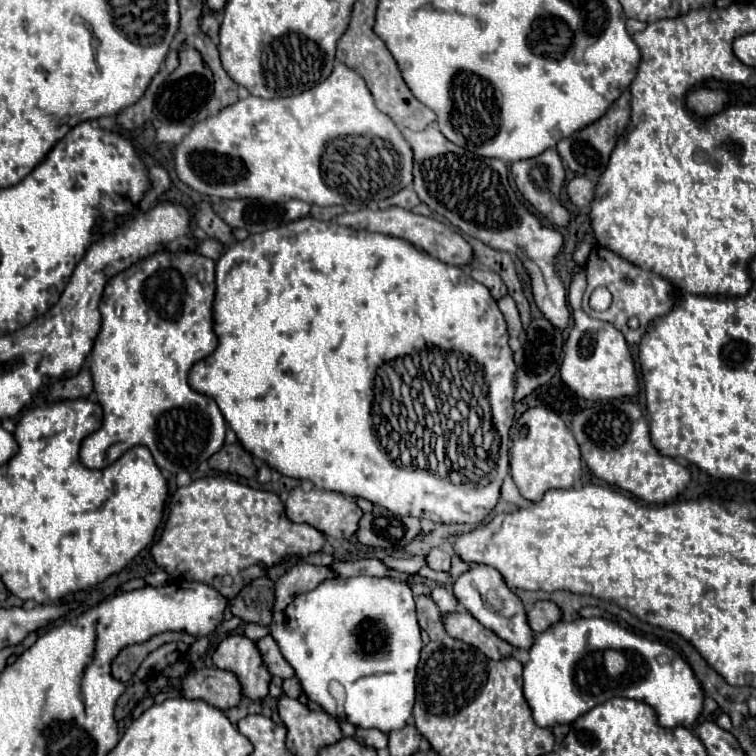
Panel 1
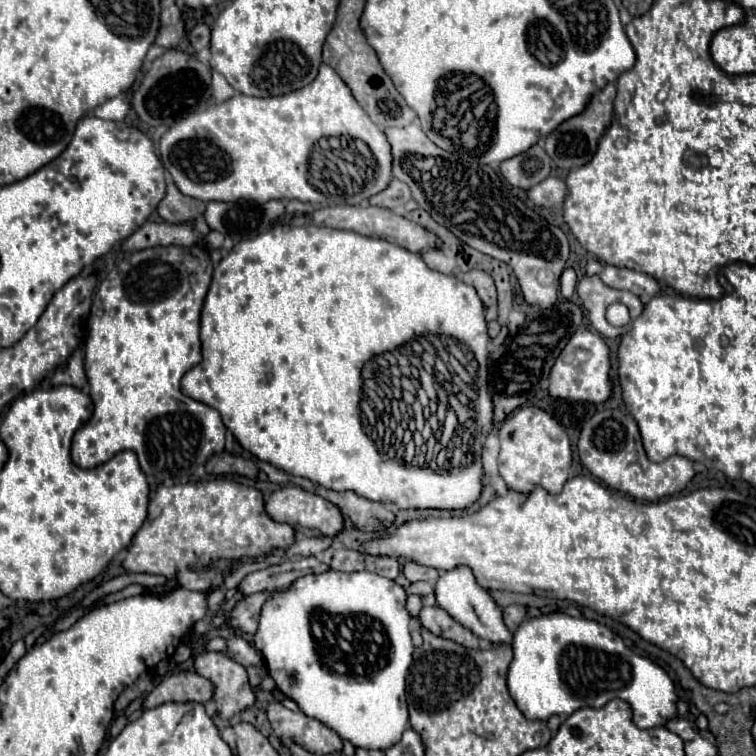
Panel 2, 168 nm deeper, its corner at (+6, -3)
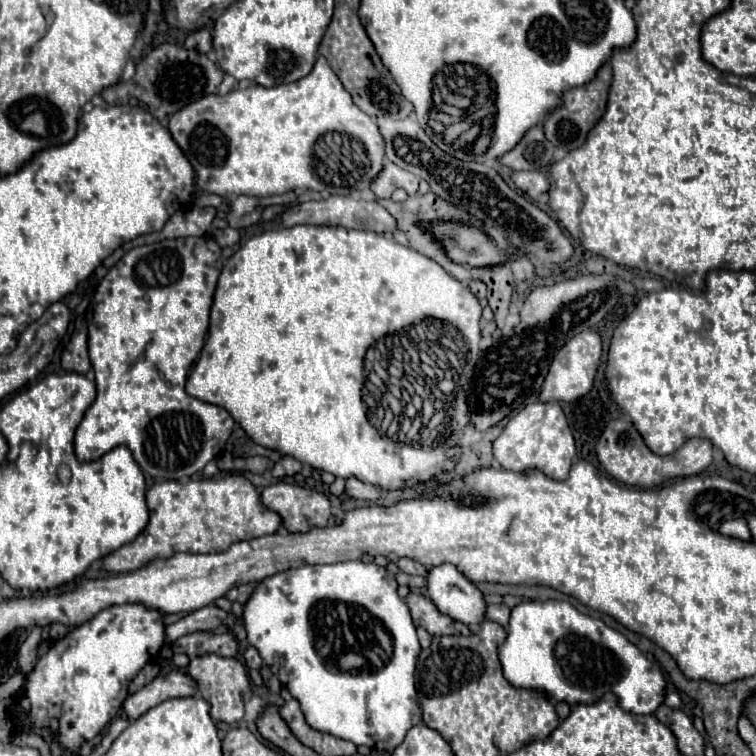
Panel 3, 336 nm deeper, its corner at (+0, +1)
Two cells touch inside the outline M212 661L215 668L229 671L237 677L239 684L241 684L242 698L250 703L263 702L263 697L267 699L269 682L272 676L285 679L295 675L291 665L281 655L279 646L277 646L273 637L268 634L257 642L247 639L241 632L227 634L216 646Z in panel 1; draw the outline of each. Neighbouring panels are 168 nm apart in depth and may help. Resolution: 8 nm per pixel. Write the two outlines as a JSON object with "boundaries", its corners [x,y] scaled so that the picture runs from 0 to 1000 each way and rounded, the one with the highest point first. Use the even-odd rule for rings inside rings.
{"boundaries":[[[[319,836],[300,839],[280,866],[284,884],[303,888],[319,905],[320,923],[331,930],[348,929],[354,922],[358,890],[351,882],[339,849]]],[[[351,840],[339,849],[339,853],[358,894],[373,896],[373,898],[389,896],[390,889],[372,866],[370,857],[358,840]]]]}

